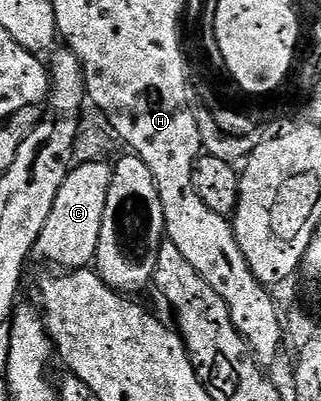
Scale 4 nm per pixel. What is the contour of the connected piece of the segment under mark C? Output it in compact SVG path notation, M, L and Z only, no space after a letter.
M80 163L72 166L71 172L61 185L61 193L57 193L57 201L53 201L53 213L49 213L49 221L45 221L45 229L41 229L41 237L37 237L34 254L40 255L47 263L56 263L59 269L87 269L94 264L97 245L101 241L101 229L105 217L105 201L109 201L111 188L112 164Z

